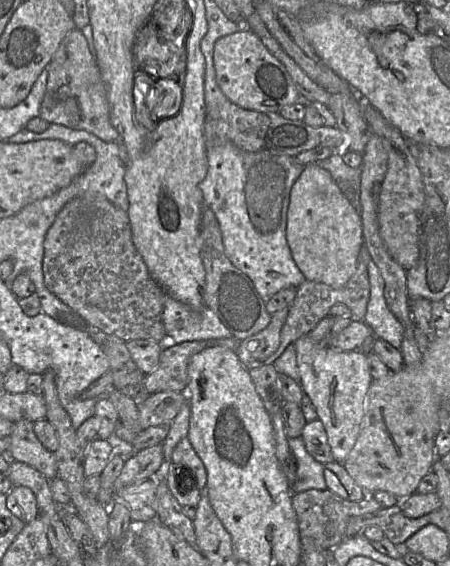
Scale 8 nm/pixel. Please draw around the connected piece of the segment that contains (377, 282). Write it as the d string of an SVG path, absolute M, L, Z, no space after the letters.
M374 262L367 265L370 296L364 322L370 326L376 338L383 339L400 349L404 327L387 306L384 298L384 280Z

